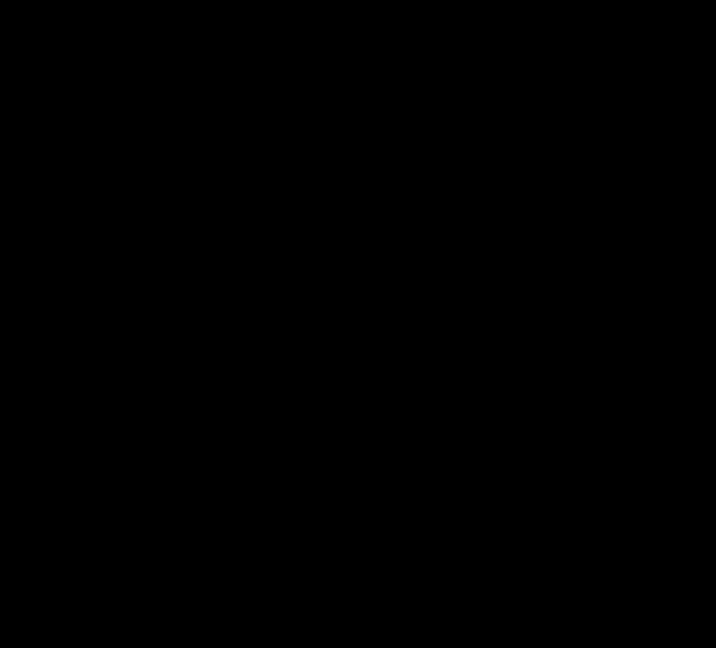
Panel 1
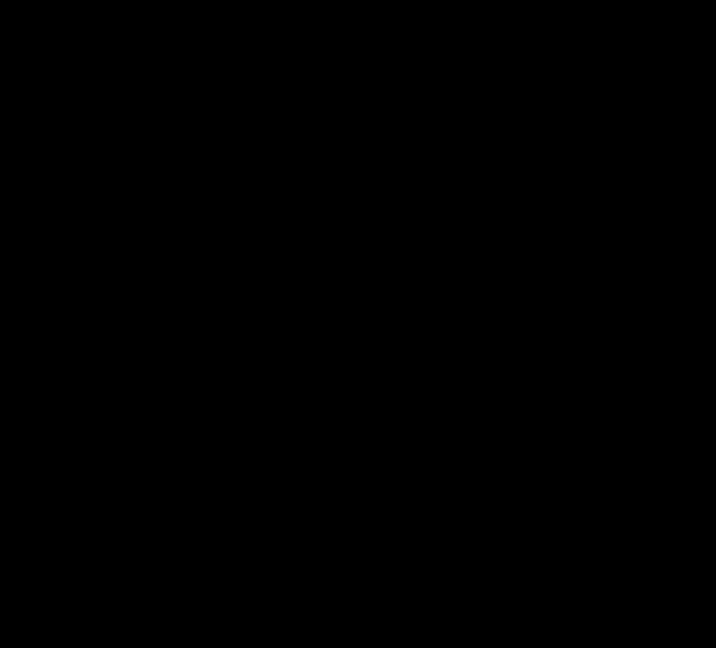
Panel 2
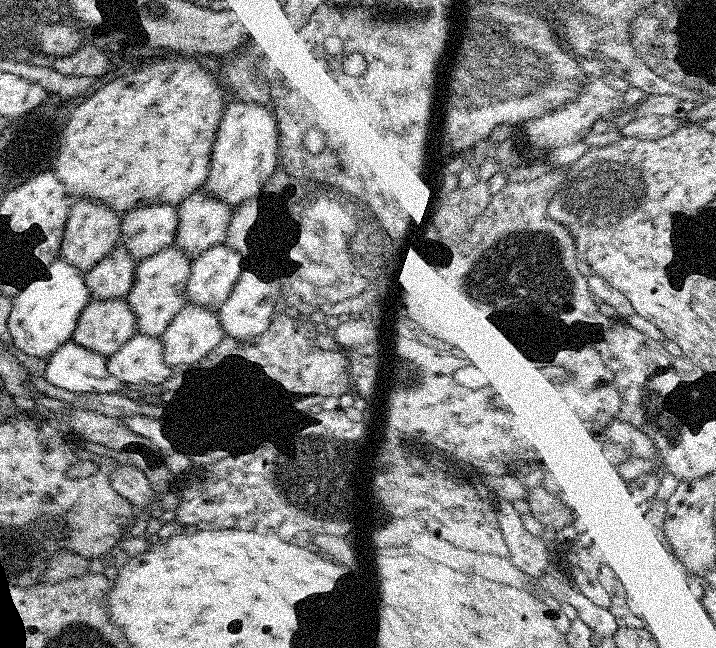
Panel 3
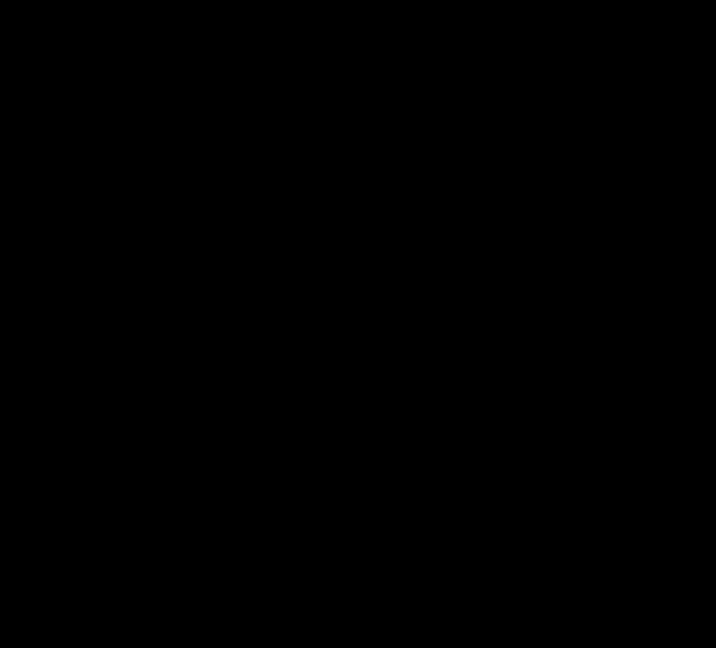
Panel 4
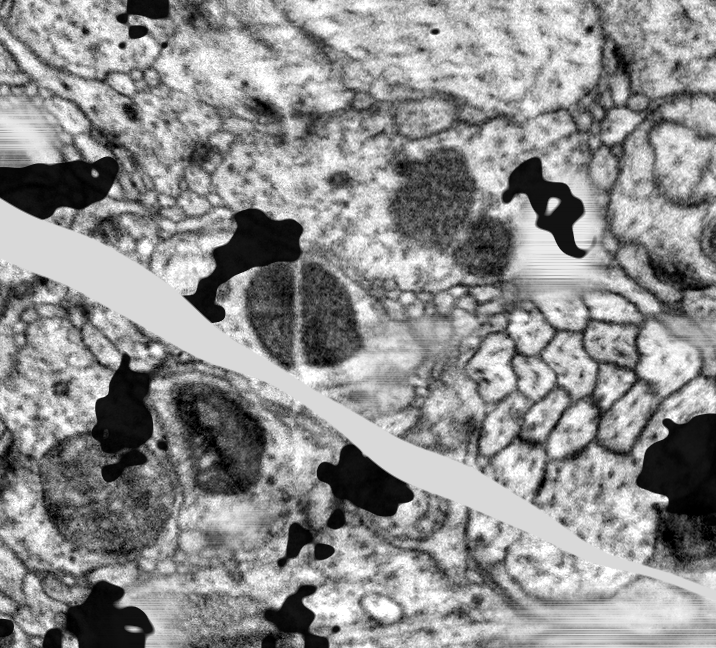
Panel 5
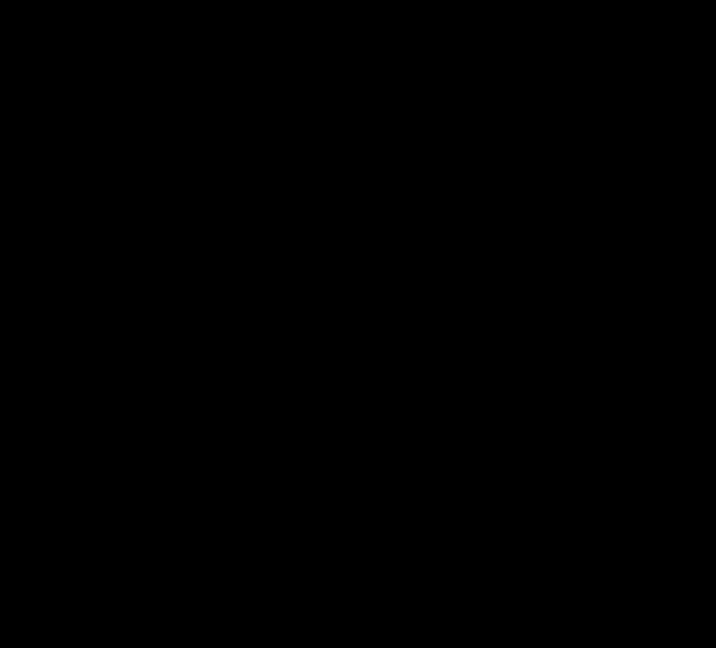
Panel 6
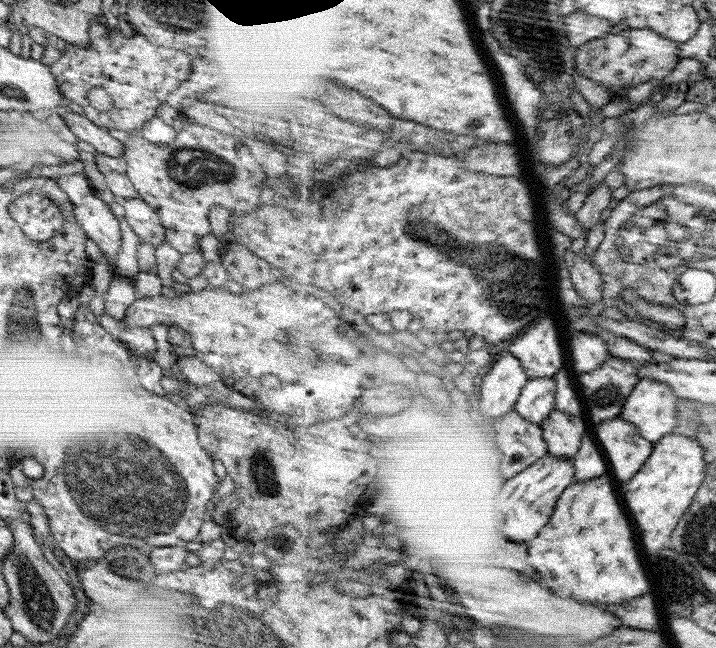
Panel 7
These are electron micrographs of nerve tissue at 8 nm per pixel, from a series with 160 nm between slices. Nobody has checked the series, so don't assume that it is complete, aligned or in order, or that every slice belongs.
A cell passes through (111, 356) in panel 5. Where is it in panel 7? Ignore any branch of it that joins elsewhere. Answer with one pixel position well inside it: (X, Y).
(120, 294)

